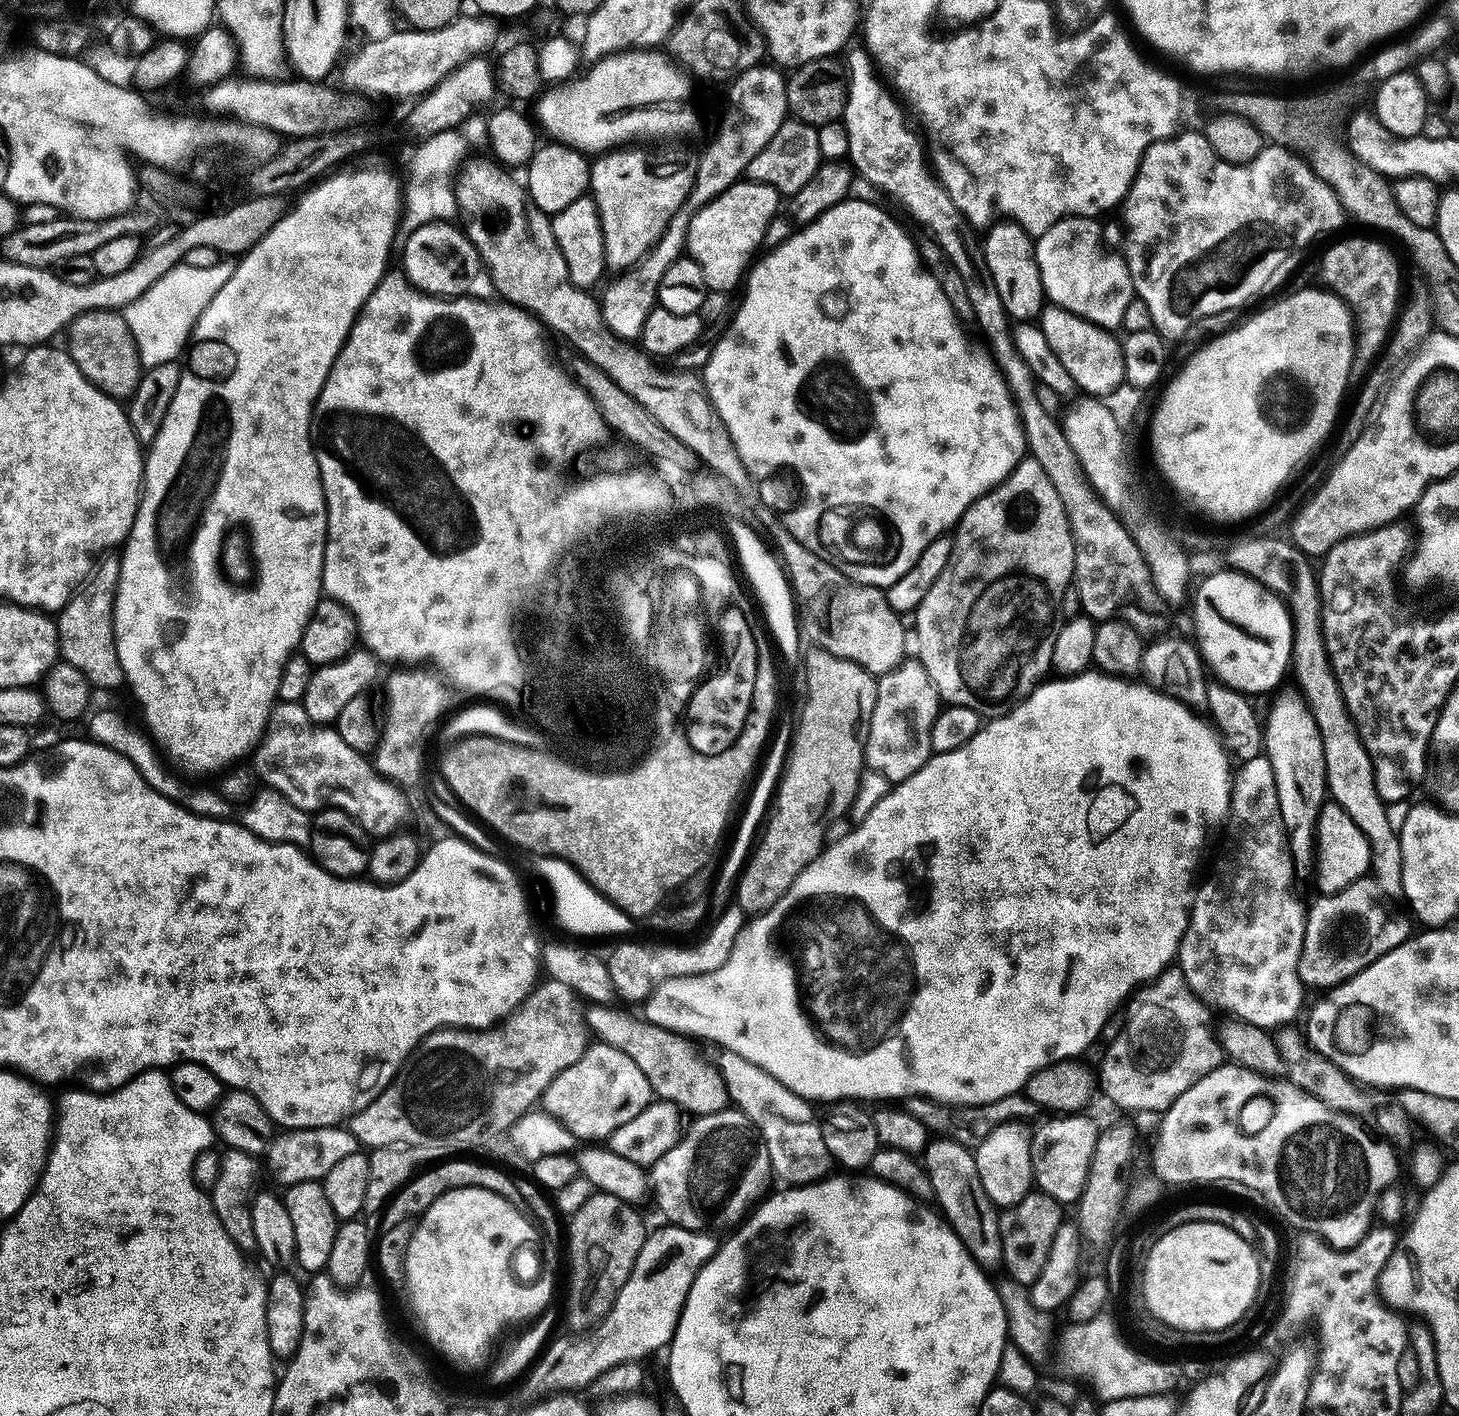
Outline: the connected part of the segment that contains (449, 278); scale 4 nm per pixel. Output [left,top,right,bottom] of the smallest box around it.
[402,219,482,298]

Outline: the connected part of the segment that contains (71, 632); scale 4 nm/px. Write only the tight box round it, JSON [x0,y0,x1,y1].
[56,554,125,689]

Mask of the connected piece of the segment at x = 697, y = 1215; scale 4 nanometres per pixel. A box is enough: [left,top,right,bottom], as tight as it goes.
[650,1106,774,1232]

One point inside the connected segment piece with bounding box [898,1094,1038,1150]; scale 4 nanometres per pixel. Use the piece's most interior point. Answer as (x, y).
(968, 1124)

